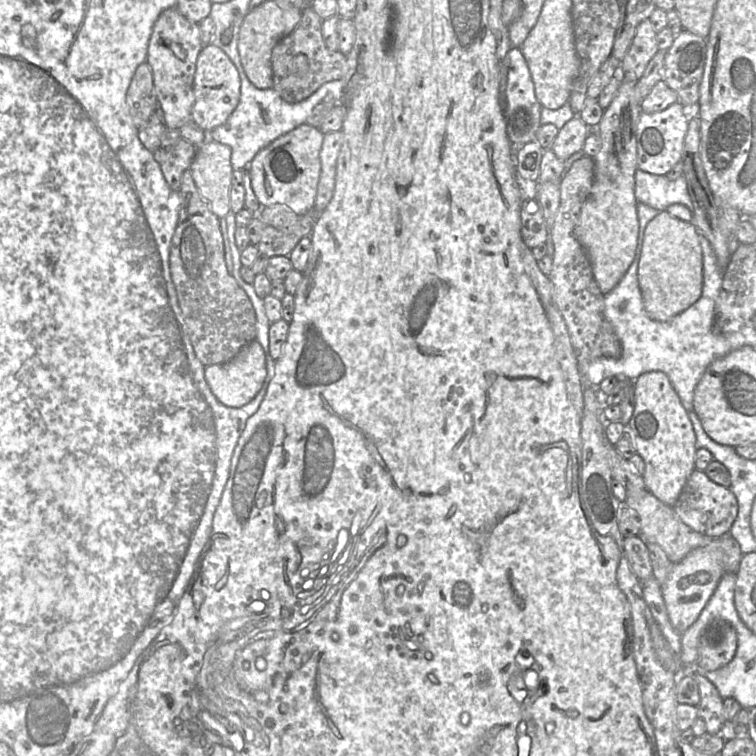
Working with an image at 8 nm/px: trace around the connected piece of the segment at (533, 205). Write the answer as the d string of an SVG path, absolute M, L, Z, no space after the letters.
M536 198L524 199L520 209L521 238L524 244L532 249L545 244L548 239L548 228L543 209Z

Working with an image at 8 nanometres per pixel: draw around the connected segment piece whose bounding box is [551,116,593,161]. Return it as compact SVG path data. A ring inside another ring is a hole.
M575 116L559 130L551 150L559 159L566 161L575 153L582 152L592 129L579 116Z

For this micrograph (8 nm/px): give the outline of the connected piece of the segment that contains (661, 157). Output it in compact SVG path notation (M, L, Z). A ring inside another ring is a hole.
M680 103L672 104L661 112L642 113L637 126L638 169L665 176L679 161L683 160L688 125L689 115Z

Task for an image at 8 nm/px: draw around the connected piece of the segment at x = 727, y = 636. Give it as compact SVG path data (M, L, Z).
M722 620L713 621L699 639L696 665L714 671L726 666L735 656L737 636L731 625Z

